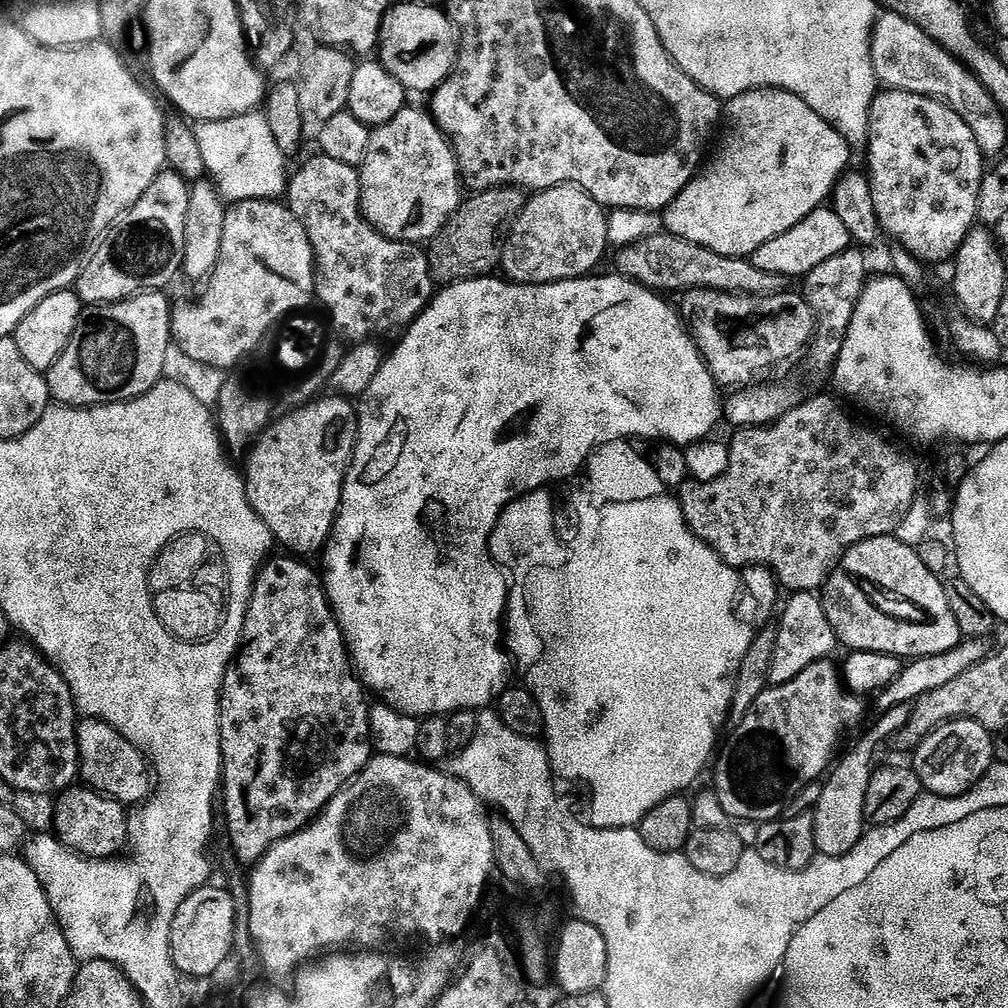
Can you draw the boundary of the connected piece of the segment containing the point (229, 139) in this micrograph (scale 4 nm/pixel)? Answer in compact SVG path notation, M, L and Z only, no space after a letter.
M253 110L225 120L206 120L194 128L205 170L225 201L276 200L285 195L290 179L284 173L286 155L278 148L265 113Z

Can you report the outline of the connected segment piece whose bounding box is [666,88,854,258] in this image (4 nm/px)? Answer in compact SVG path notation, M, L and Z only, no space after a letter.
M753 88L750 92L743 92L740 96L731 97L726 104L726 124L729 124L732 129L729 130L728 137L725 138L724 145L720 148L720 156L713 158L712 165L710 165L710 160L707 167L686 185L682 194L676 196L674 205L676 216L666 220L666 228L678 238L686 238L698 246L706 246L710 250L714 250L714 254L750 258L754 254L754 250L758 250L758 246L762 246L770 238L778 238L778 234L786 234L786 230L798 226L798 222L805 220L816 209L825 207L826 201L837 191L842 177L849 171L848 163L851 162L854 152L849 147L846 138L834 125L819 117L802 98L798 98L792 92L783 92L781 88Z

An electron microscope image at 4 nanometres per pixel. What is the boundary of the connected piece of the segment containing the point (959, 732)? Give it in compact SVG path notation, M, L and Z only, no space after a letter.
M961 718L939 724L914 750L921 789L933 796L962 796L972 791L994 763L993 733L977 720Z

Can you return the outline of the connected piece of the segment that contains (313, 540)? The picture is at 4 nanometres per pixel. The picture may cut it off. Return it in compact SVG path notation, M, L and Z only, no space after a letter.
M328 394L328 397L317 398L310 404L304 405L303 408L297 409L296 412L290 413L275 422L271 423L260 436L257 436L255 443L252 444L250 451L247 453L248 472L244 476L244 487L248 489L248 501L253 510L266 522L266 526L272 532L272 539L281 549L295 554L300 558L308 558L311 552L319 553L327 545L328 537L332 534L332 527L336 521L336 515L340 513L340 499L344 489L344 479L348 473L348 465L352 463L352 451L356 449L356 430L358 427L358 412L354 407L351 399L335 394Z

